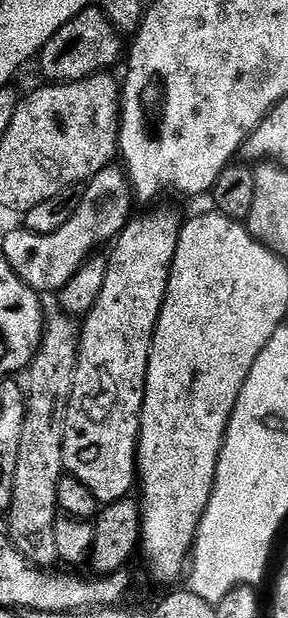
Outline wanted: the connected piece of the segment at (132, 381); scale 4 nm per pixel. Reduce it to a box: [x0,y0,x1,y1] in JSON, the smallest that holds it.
[62,207,182,506]

